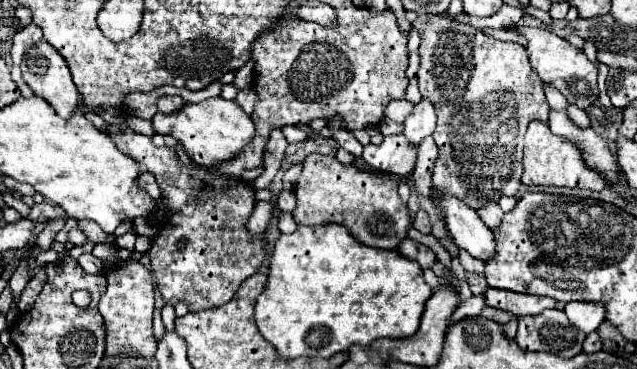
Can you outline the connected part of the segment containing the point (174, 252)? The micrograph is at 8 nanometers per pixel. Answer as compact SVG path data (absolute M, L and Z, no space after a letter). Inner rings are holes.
M109 124L107 132L127 156L155 174L163 190L163 206L175 212L165 226L157 228L159 236L147 252L163 300L171 306L187 302L193 312L229 302L239 284L255 274L265 260L265 242L261 234L249 238L245 230L245 220L255 206L253 188L243 180L217 178L203 166L181 166L177 148L157 148L149 136L137 134L125 124ZM179 242L185 244L177 246Z

